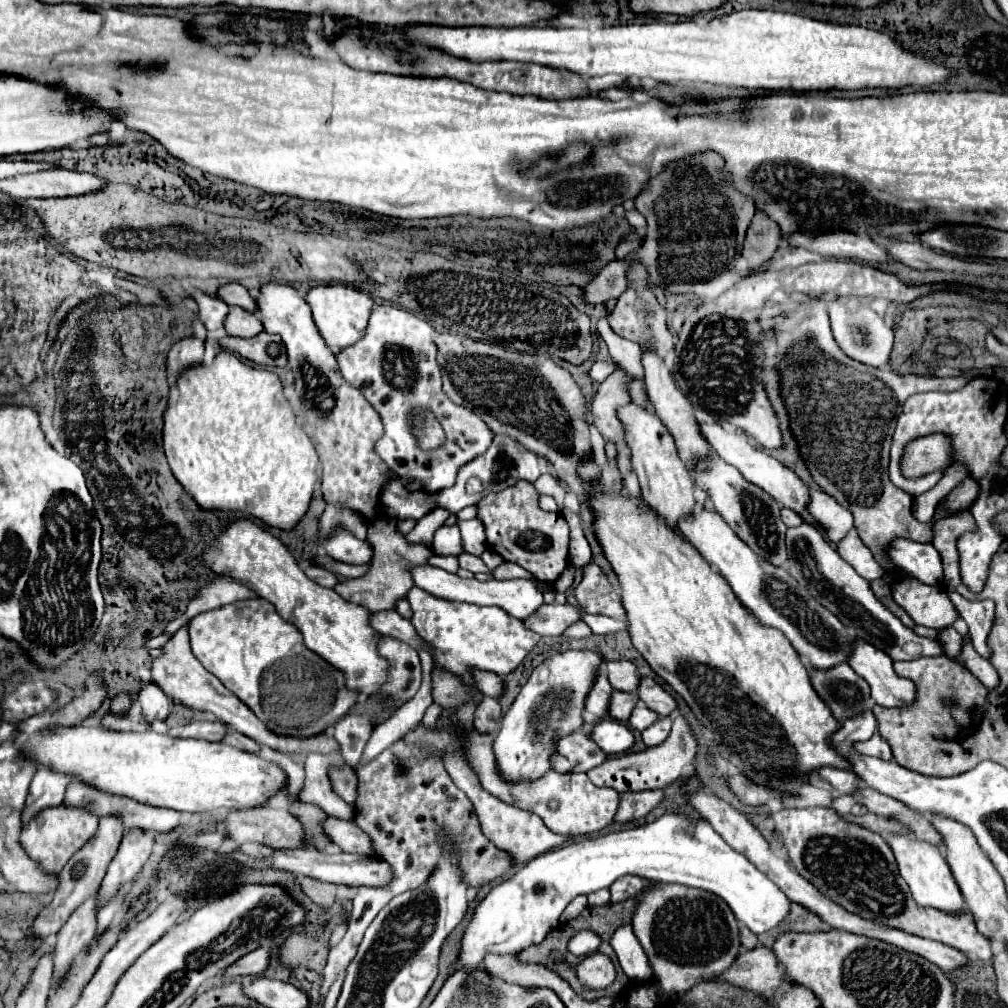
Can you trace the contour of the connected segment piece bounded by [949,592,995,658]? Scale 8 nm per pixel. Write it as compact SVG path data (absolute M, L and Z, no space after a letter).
M949 594L951 602L955 604L959 616L967 622L969 626L969 636L971 636L971 642L975 646L975 650L987 658L987 648L985 648L985 640L987 640L987 634L993 626L993 620L995 620L995 604L993 600L979 600L979 602L971 602L971 600L965 600L963 596L959 594Z

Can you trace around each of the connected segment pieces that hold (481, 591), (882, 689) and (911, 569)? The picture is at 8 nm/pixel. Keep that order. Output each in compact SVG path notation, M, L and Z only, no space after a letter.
M429 564L413 566L411 572L413 572L415 586L421 588L421 590L427 590L429 594L433 594L437 598L473 602L473 604L479 604L479 606L499 606L517 620L525 620L525 616L531 616L543 604L543 594L535 588L535 584L531 580L521 580L521 578L519 580L503 580L503 582L499 582L499 580L479 582L475 578L465 580L465 578L459 578L457 574L449 574L441 568L433 568Z
M871 644L855 646L849 666L867 680L871 698L883 708L903 708L917 700L917 688L911 680L901 678L893 670L891 658Z
M895 538L885 550L885 560L895 570L913 576L925 584L939 584L943 580L941 556L933 544L919 544L907 538Z

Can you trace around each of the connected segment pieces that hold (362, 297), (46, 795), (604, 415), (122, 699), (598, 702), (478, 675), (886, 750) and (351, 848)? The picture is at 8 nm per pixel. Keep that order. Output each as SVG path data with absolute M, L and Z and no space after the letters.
M343 284L311 288L305 300L311 306L313 320L321 336L335 352L339 352L341 348L349 348L349 344L355 344L361 338L361 332L365 332L365 324L369 322L369 312L373 312L373 306L375 306L371 296L363 294L353 286L343 286Z
M39 768L31 780L21 822L29 824L29 820L33 820L37 812L41 812L41 808L51 808L53 804L61 804L69 782L71 782L71 776L51 772L49 768Z
M617 370L613 376L609 376L599 386L591 408L595 416L595 428L607 442L613 442L615 446L627 444L625 428L621 428L621 420L617 420L617 408L629 402L627 392L623 390L625 380L627 380L627 374L623 370Z
M117 694L117 696L111 700L111 712L113 712L113 714L123 714L123 712L129 710L129 704L131 704L131 700L129 700L127 694Z
M601 664L597 672L597 680L593 680L593 688L589 690L589 696L585 698L585 712L593 714L595 718L605 718L607 716L607 706L609 706L609 696L611 696L611 686L607 680L605 664Z
M471 670L471 676L475 680L477 690L483 696L491 696L491 698L501 698L505 692L505 682L501 680L501 676L493 674L493 672L481 672L481 670Z
M873 734L873 736L871 736L869 740L865 740L865 742L853 744L853 748L855 748L857 754L875 756L875 758L881 758L881 760L891 760L891 758L893 758L889 744L887 744L879 734Z
M329 816L325 820L325 832L343 852L377 856L377 852L373 852L373 842L369 840L369 836L365 836L365 832L361 832L361 828L357 828L355 822L345 822Z

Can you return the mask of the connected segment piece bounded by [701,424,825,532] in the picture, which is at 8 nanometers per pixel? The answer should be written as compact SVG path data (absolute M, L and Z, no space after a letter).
M701 424L701 432L703 432L703 436L709 440L711 448L713 448L727 464L735 466L735 468L745 476L745 480L749 480L751 484L757 484L761 490L765 490L769 496L773 496L783 508L795 510L795 512L803 518L803 522L807 522L807 524L819 528L821 532L825 532L825 528L823 528L823 526L811 516L811 512L807 510L807 506L809 506L809 502L811 502L809 488L805 486L805 482L803 482L791 468L783 466L781 462L777 462L773 456L765 454L763 450L757 450L757 448L749 446L749 444L745 442L745 438L741 438L741 436L735 434L735 432L727 432L727 430L721 428L719 424L715 424L715 426L703 426L703 424Z

